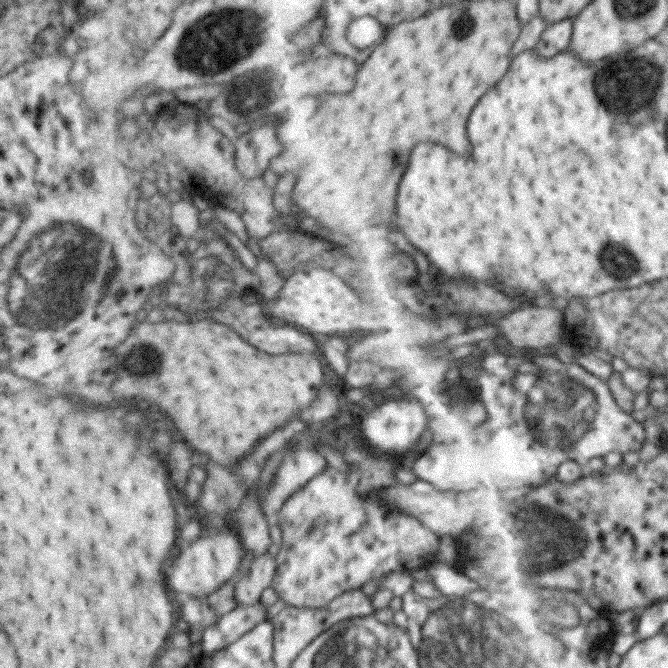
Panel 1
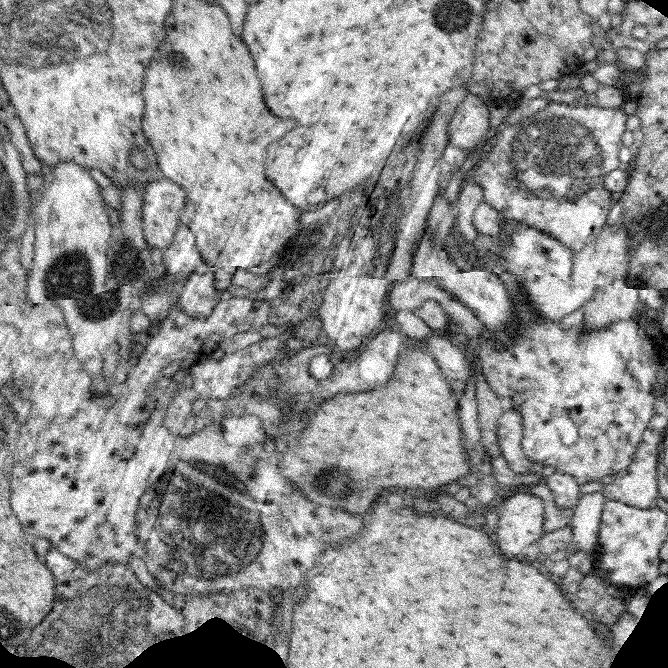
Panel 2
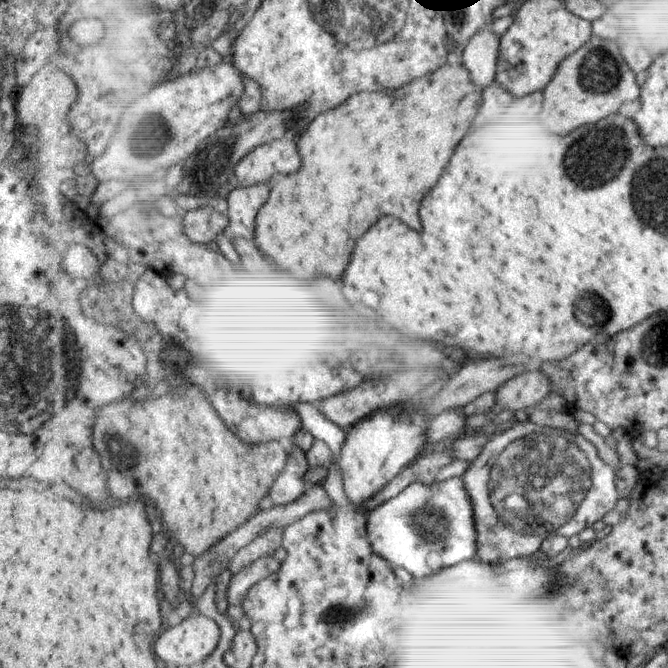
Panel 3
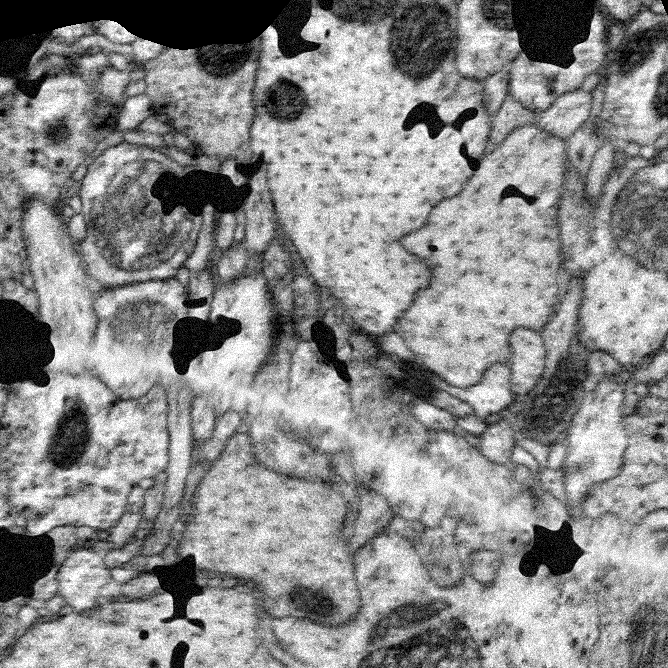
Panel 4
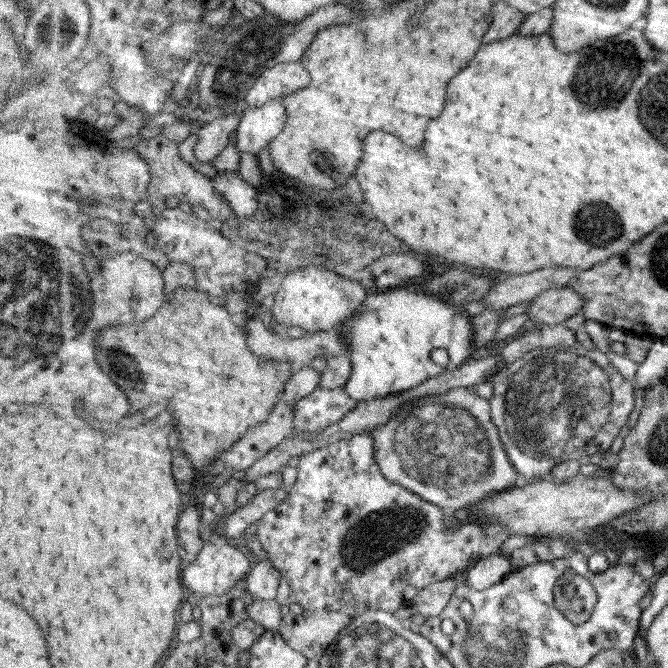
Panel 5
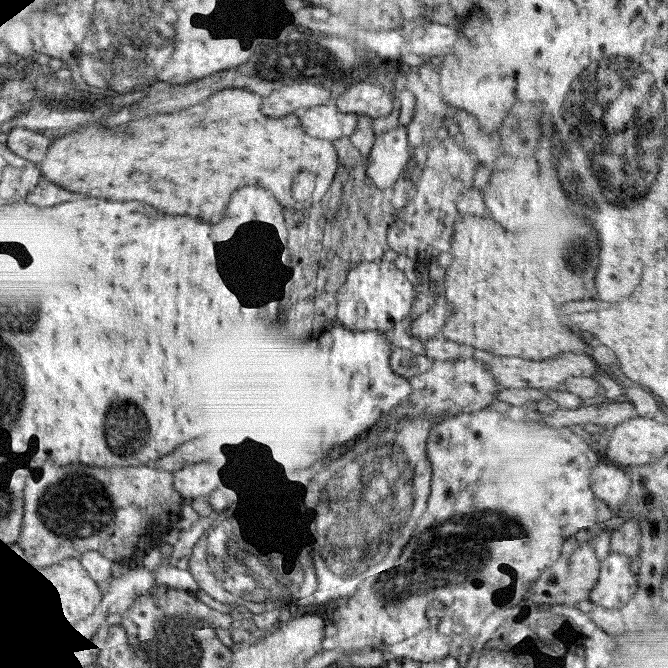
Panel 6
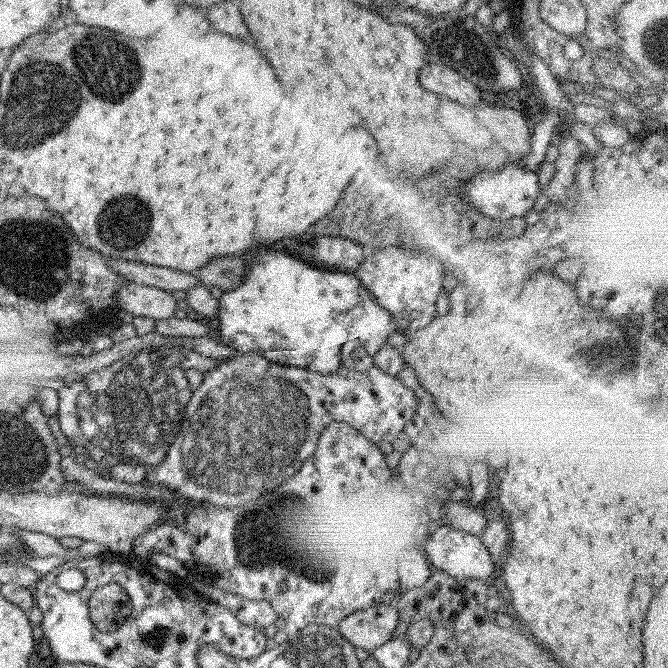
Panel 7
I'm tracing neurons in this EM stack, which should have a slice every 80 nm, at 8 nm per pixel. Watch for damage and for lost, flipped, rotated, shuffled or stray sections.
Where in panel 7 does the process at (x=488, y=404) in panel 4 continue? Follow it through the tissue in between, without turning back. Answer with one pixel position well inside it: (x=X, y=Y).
(x=457, y=121)

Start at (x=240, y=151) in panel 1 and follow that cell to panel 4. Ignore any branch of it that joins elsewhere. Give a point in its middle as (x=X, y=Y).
(x=497, y=440)

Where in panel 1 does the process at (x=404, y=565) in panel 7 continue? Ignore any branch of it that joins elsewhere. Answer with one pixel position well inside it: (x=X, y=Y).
(x=261, y=577)

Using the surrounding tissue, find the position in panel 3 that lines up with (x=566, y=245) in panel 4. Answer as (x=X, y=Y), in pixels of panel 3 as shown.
(x=365, y=87)

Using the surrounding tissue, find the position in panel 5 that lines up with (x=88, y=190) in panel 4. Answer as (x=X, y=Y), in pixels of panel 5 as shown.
(x=598, y=442)

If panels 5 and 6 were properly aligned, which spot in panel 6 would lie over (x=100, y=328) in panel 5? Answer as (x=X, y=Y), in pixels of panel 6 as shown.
(x=573, y=219)

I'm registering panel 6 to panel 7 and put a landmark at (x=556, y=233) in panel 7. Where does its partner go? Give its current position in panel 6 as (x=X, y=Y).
(x=439, y=169)

